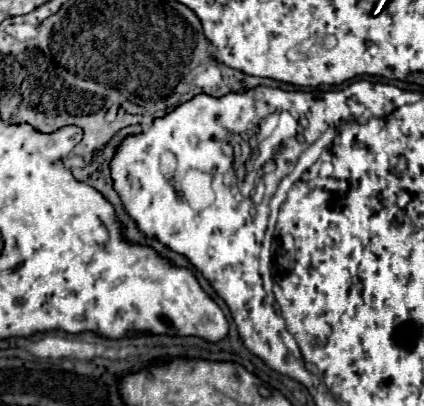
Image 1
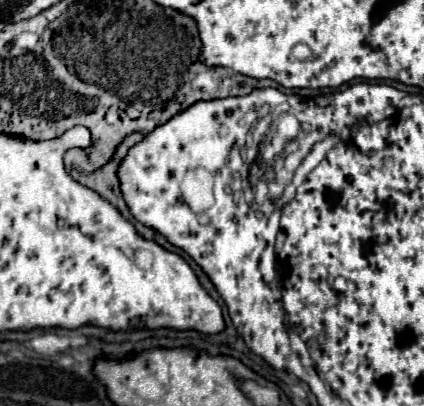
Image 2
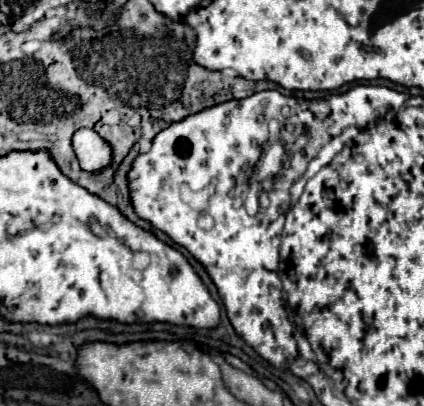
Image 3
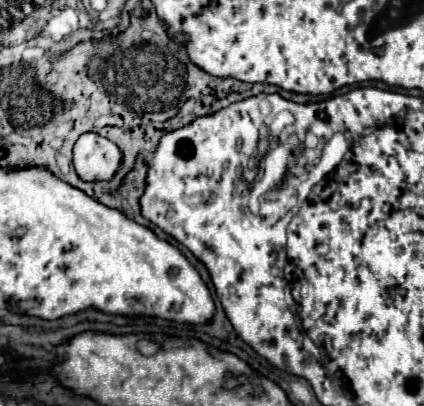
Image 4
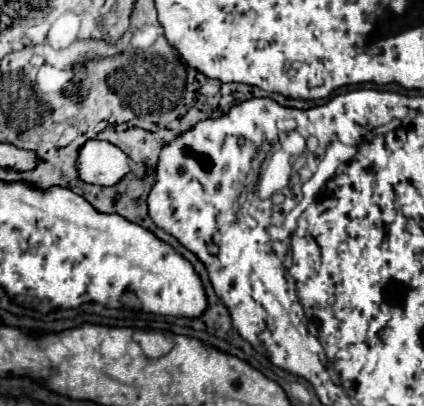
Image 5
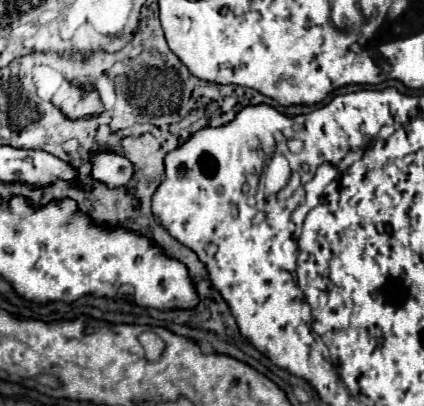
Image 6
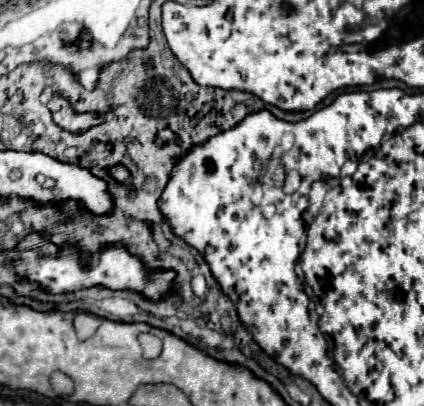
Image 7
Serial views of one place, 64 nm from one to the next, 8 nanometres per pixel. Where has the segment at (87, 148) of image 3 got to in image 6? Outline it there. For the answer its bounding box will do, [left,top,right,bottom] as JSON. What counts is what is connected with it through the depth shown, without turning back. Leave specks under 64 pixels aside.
[92,152,132,186]

